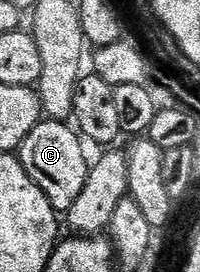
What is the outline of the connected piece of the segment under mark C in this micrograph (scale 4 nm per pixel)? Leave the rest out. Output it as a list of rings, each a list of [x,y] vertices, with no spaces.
[[[42,120],[23,140],[19,157],[23,168],[35,180],[35,184],[51,200],[54,210],[67,212],[75,200],[79,200],[79,192],[83,192],[83,184],[87,184],[91,158],[85,155],[86,143],[82,135],[72,125],[61,120]]]

